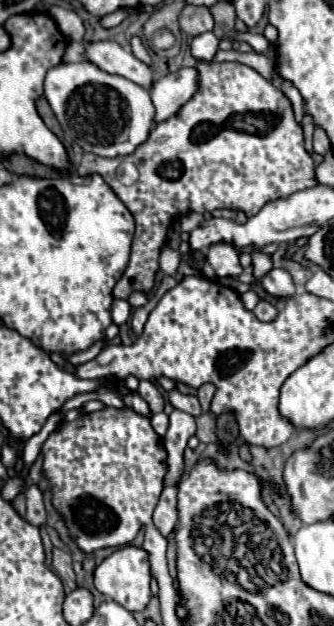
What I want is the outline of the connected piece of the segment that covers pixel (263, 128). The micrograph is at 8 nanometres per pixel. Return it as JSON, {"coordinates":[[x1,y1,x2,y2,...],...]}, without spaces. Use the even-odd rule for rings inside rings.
{"coordinates":[[198,62,196,94,170,120,156,124,144,144,140,144,128,156,102,158,96,154,84,154,78,172,82,176,94,172,100,174,136,220,136,236,132,242,130,262,114,288,114,298,128,298,132,290,150,292,154,286,154,276,158,272,158,258,166,242,166,232,170,224,182,218,186,212,204,214,216,208,230,208,244,210,248,216,254,216,262,210,264,204,272,200,288,198,296,190,316,186,314,162,312,156,304,150,304,134,294,120,290,100,272,82,240,62,214,62,212,66],[120,162,132,162,138,168,140,178,132,186,118,182,116,168]]}

